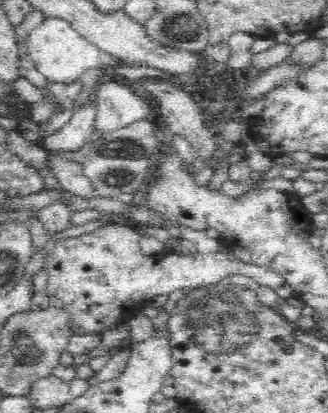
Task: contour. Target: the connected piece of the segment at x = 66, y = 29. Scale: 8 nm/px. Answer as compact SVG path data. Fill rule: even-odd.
M45 17L36 28L29 32L25 40L27 55L34 63L35 68L40 71L48 81L63 82L70 84L78 80L82 75L92 68L114 66L119 63L130 66L141 66L141 63L134 63L119 59L112 54L102 51L80 36L64 17Z

